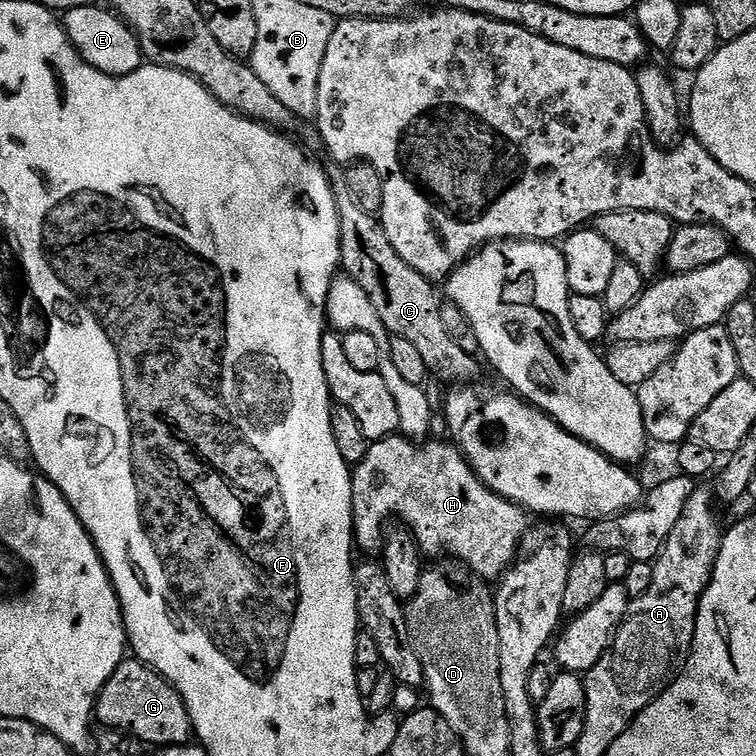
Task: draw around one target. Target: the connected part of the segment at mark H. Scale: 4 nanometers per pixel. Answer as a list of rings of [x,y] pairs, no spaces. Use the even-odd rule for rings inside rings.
[[[393,434],[385,440],[369,443],[366,458],[362,458],[362,462],[351,469],[352,530],[355,547],[359,551],[361,548],[364,552],[379,553],[384,546],[386,525],[389,523],[387,520],[391,516],[397,516],[400,519],[397,521],[411,532],[425,557],[449,552],[454,559],[468,564],[473,577],[485,582],[499,581],[500,577],[513,567],[521,551],[520,543],[528,532],[529,513],[483,484],[455,444],[428,443],[413,443],[403,434]]]

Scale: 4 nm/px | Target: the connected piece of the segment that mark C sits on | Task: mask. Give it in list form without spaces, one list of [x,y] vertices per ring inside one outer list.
[[[332,166],[327,169],[328,178],[332,181],[332,193],[336,195],[336,209],[340,215],[340,262],[347,279],[358,282],[362,290],[366,290],[366,298],[378,310],[378,318],[386,326],[392,336],[407,338],[421,352],[426,361],[429,373],[440,380],[449,380],[449,385],[464,386],[475,381],[480,372],[481,361],[476,356],[466,354],[450,334],[446,334],[446,326],[442,322],[442,296],[436,293],[437,285],[428,280],[414,266],[406,266],[402,258],[398,258],[398,250],[390,246],[390,238],[386,238],[386,230],[373,213],[362,210],[362,206],[348,189],[344,177],[345,169]]]

